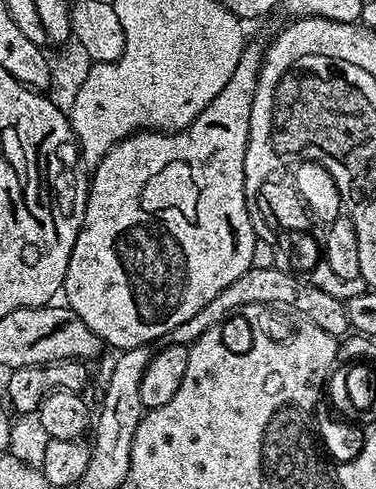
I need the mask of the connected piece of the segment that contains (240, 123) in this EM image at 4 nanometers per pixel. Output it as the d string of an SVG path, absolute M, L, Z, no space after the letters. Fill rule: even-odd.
M250 41L245 47L243 56L239 56L239 64L235 64L235 72L231 72L231 80L223 84L223 92L219 92L219 96L215 96L215 100L211 100L211 104L207 104L207 108L203 108L199 116L195 116L191 125L172 132L143 130L132 134L130 138L115 144L111 152L107 152L107 156L103 156L92 171L89 199L85 205L85 219L75 240L75 248L71 248L63 298L69 309L77 313L79 320L83 320L83 324L87 324L87 328L91 328L91 332L95 332L95 336L99 336L106 347L114 346L114 351L120 352L156 343L156 338L164 339L172 330L179 328L183 320L191 320L191 316L195 316L199 308L211 304L211 300L215 300L215 296L219 296L219 292L223 292L227 284L239 280L239 276L243 276L243 272L247 272L253 265L255 244L259 239L252 230L247 200L244 198L244 156L247 155L248 130L255 118L251 112L251 104L255 100L255 88L259 80L261 63L264 61L263 46Z

